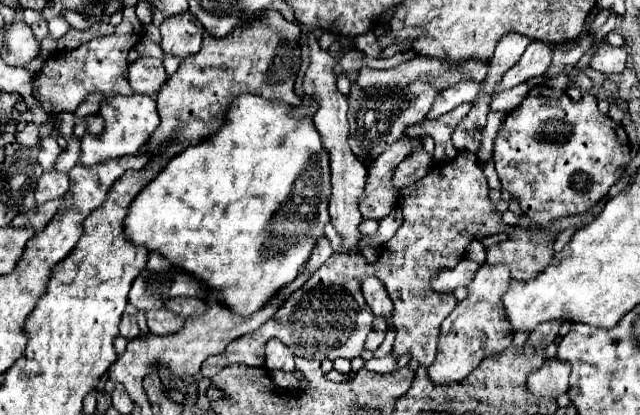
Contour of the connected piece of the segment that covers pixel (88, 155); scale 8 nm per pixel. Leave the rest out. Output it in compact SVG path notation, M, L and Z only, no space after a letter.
M142 94L112 96L100 104L98 116L104 120L104 130L96 136L86 132L80 138L78 164L84 168L90 168L90 166L100 164L110 158L122 158L128 154L136 154L144 146L144 142L150 138L150 134L160 126L160 116L158 116L154 98L142 96Z

